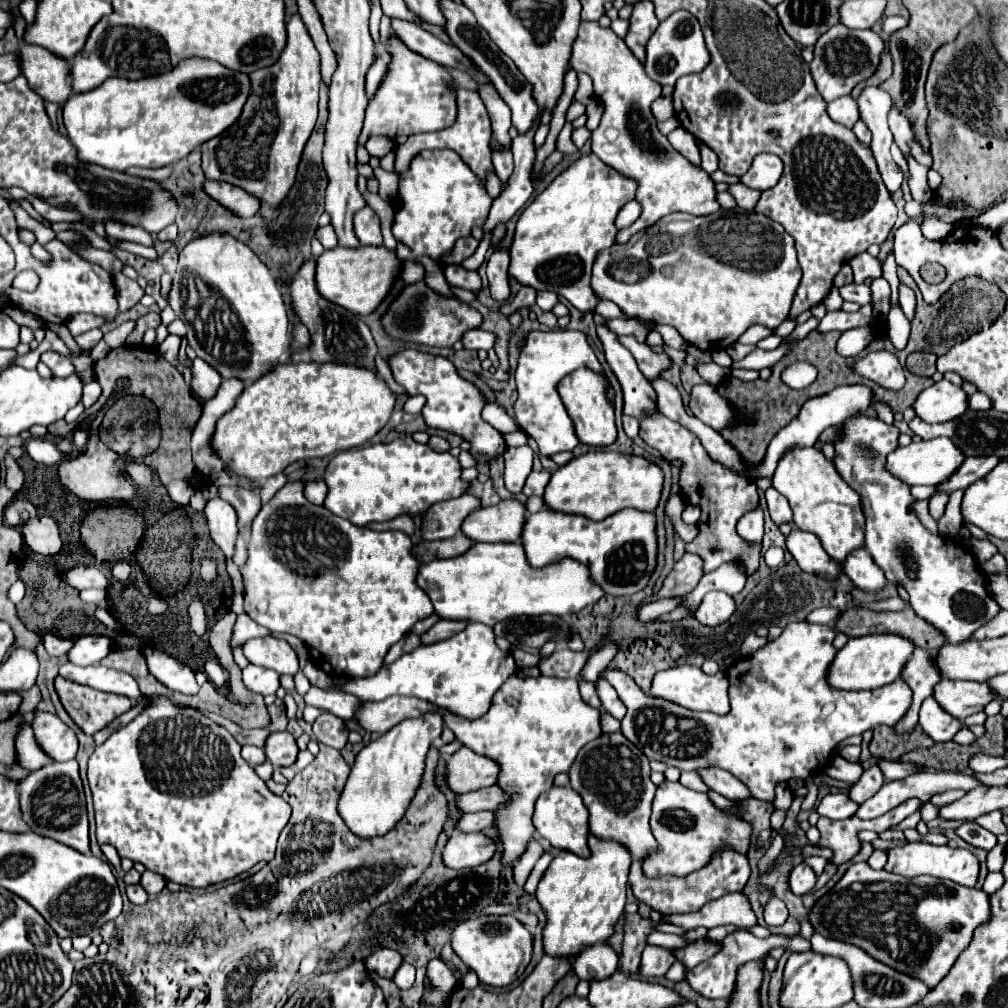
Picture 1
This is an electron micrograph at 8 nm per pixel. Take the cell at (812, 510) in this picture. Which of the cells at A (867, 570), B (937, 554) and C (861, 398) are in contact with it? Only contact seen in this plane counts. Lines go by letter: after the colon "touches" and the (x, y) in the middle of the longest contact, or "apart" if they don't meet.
A: touches (850, 551)
B: touches (857, 495)
C: touches (786, 451)

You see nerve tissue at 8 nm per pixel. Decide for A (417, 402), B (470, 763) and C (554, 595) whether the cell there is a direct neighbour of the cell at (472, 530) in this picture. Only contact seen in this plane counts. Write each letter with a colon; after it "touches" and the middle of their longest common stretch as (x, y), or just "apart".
A: apart
B: apart
C: touches (498, 541)

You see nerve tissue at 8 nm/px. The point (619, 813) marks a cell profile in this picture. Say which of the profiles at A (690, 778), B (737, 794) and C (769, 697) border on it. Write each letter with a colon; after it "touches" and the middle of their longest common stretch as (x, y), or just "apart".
A: apart
B: apart
C: touches (634, 745)

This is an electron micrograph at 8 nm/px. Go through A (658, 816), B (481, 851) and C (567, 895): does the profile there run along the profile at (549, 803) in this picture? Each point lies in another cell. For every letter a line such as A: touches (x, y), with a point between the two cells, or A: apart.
A: apart
B: apart
C: touches (579, 856)

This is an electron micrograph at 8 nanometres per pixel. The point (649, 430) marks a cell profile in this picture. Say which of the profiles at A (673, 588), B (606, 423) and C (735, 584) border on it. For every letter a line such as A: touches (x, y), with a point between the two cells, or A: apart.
A: touches (701, 557)
B: apart
C: touches (729, 562)

